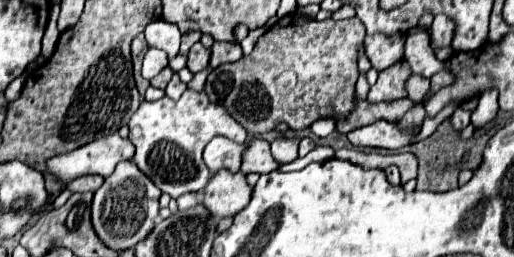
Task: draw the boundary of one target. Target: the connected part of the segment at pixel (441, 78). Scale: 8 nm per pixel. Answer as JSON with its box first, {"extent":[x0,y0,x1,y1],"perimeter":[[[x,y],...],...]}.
{"extent":[426,70,454,98],"perimeter":[[[441,70],[437,74],[433,75],[430,79],[430,90],[426,94],[426,98],[430,98],[430,94],[434,94],[444,86],[450,85],[454,81],[454,77],[447,70]]]}

